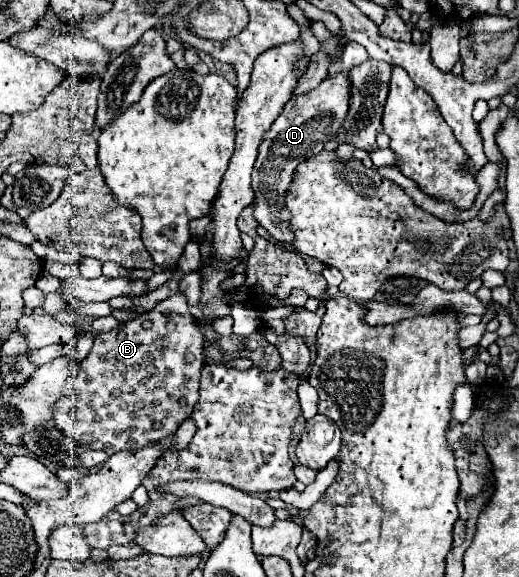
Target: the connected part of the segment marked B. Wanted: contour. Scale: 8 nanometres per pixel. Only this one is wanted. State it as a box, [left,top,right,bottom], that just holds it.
[53,293,205,455]

